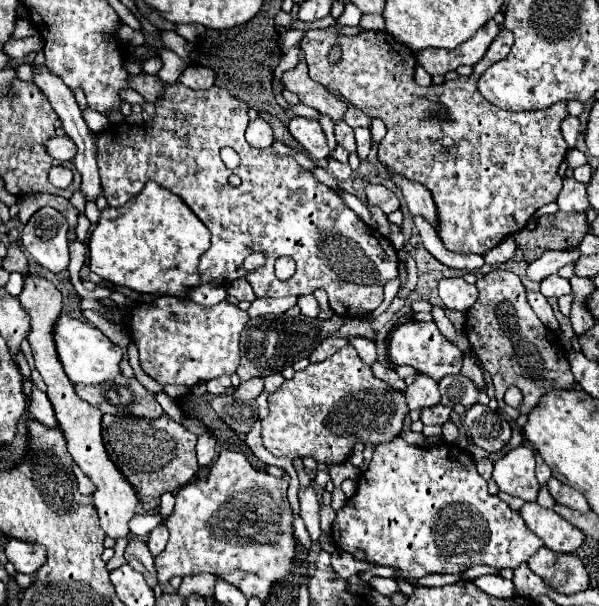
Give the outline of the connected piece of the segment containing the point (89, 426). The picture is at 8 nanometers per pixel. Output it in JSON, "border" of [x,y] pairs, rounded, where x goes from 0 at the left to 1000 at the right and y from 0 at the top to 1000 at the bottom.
{"border":[[[48,452],[48,455],[42,455],[42,469],[38,469],[38,482],[32,485],[32,498],[52,525],[52,548],[48,548],[45,561],[55,574],[58,607],[65,611],[65,617],[72,620],[72,627],[78,634],[78,653],[88,667],[98,706],[109,716],[112,743],[122,752],[122,759],[132,766],[132,772],[159,799],[159,812],[152,818],[155,818],[155,835],[159,835],[165,858],[169,858],[169,871],[175,875],[179,884],[212,888],[212,904],[209,904],[212,931],[219,937],[225,937],[229,944],[235,944],[242,950],[245,964],[252,970],[259,970],[265,960],[259,950],[255,917],[249,911],[249,901],[239,891],[215,891],[215,884],[219,884],[215,858],[225,851],[225,842],[232,835],[232,818],[229,818],[229,812],[222,812],[222,802],[215,799],[215,792],[209,792],[209,782],[189,766],[189,759],[182,759],[182,749],[175,746],[172,716],[169,716],[169,690],[172,690],[169,677],[129,653],[122,630],[115,630],[115,624],[109,620],[109,614],[102,607],[95,574],[88,571],[88,535],[95,535],[95,525],[102,521],[102,482],[82,462]]]}

